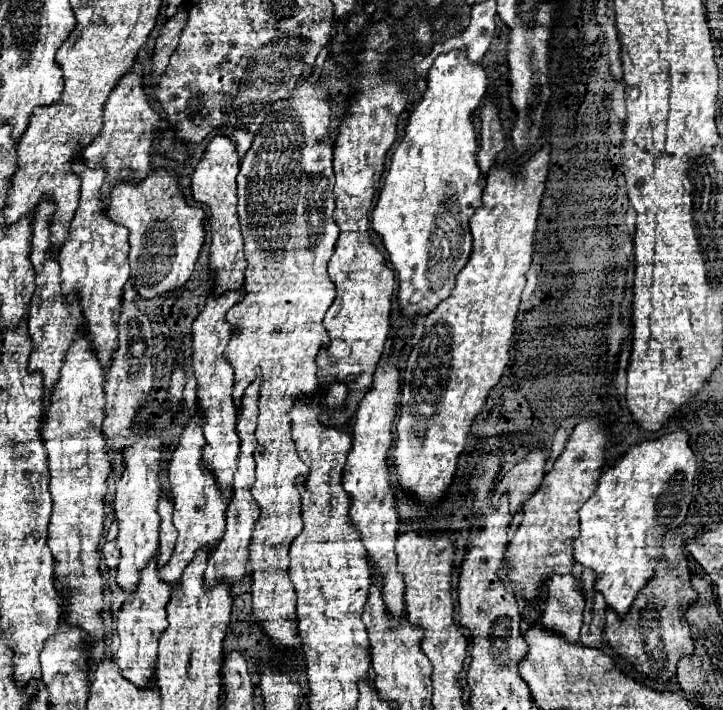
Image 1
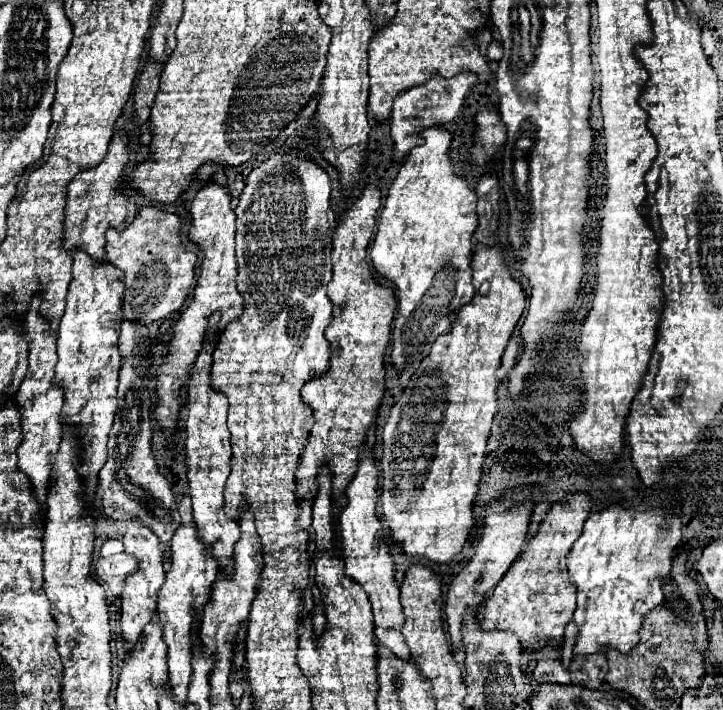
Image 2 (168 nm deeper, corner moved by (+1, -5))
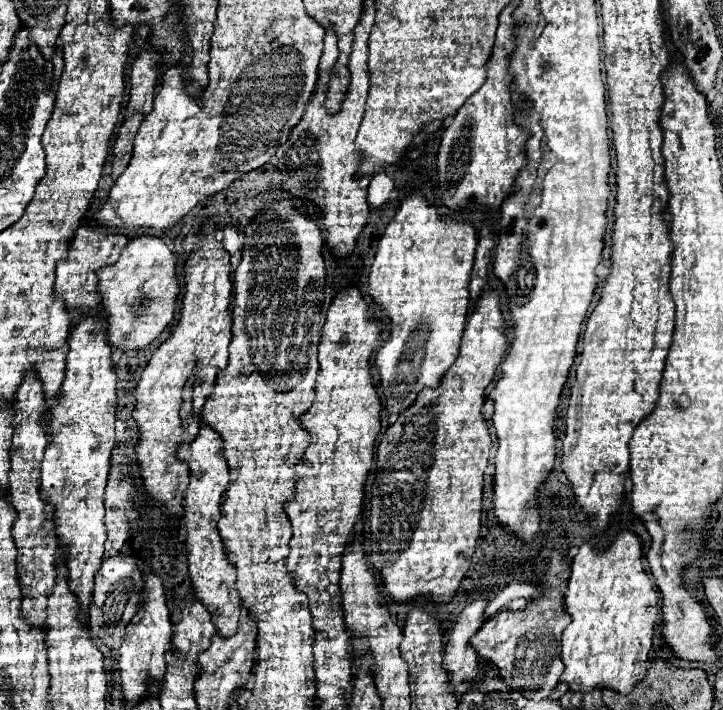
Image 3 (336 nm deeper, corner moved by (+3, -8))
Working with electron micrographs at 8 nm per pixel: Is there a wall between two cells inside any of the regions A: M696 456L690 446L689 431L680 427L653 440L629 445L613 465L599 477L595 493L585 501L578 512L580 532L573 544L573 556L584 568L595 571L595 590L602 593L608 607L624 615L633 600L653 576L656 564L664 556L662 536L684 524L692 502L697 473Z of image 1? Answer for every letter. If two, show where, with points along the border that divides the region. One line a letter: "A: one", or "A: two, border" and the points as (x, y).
A: one

